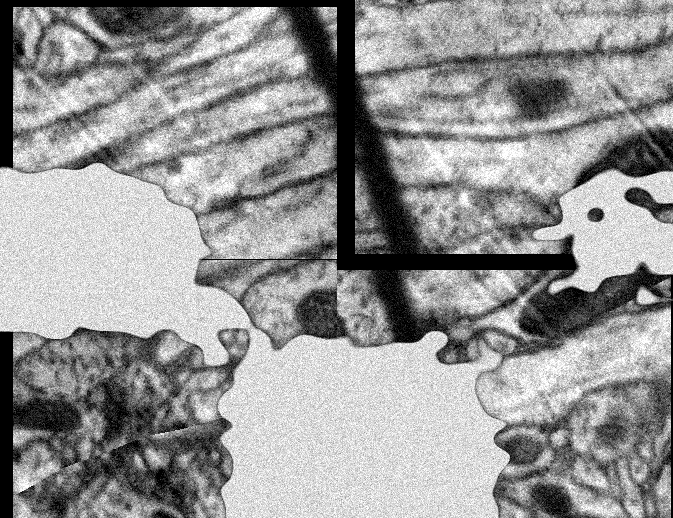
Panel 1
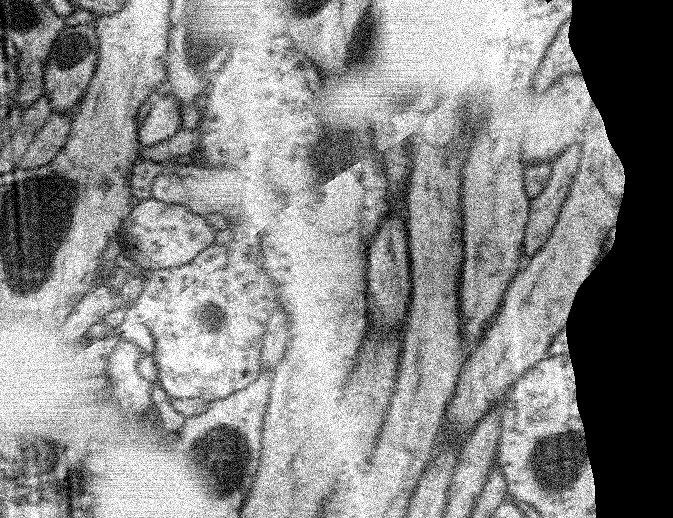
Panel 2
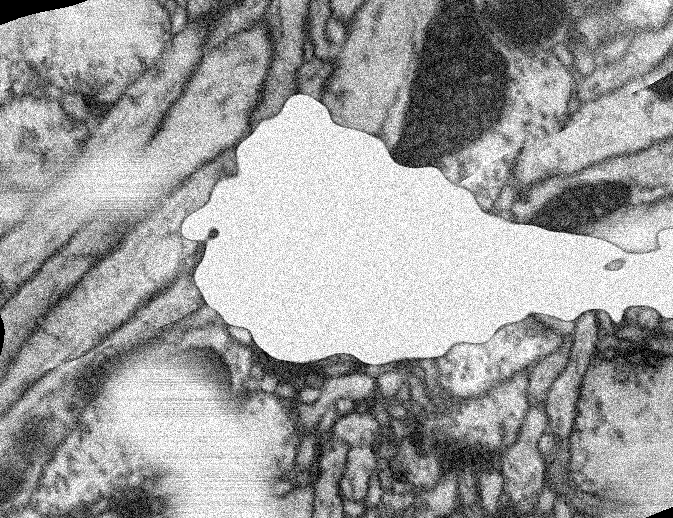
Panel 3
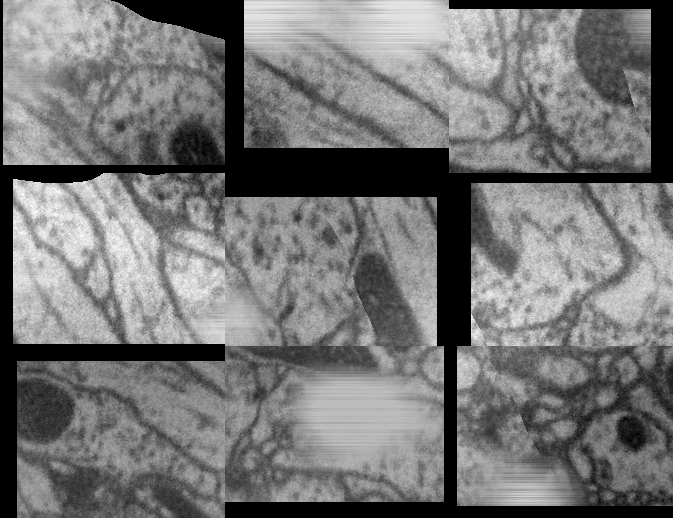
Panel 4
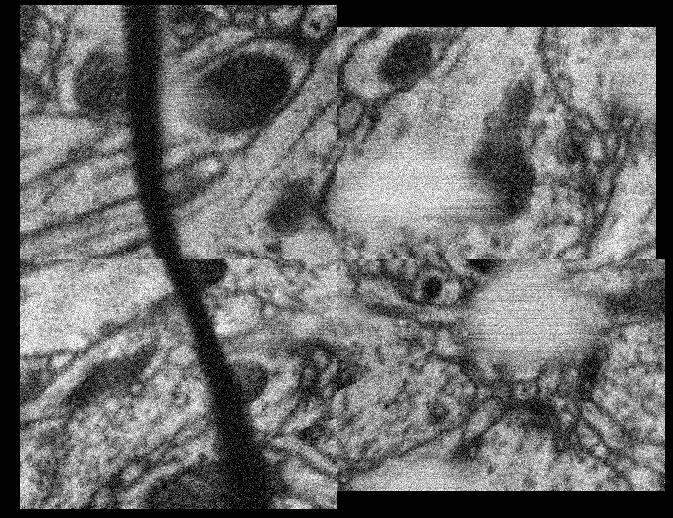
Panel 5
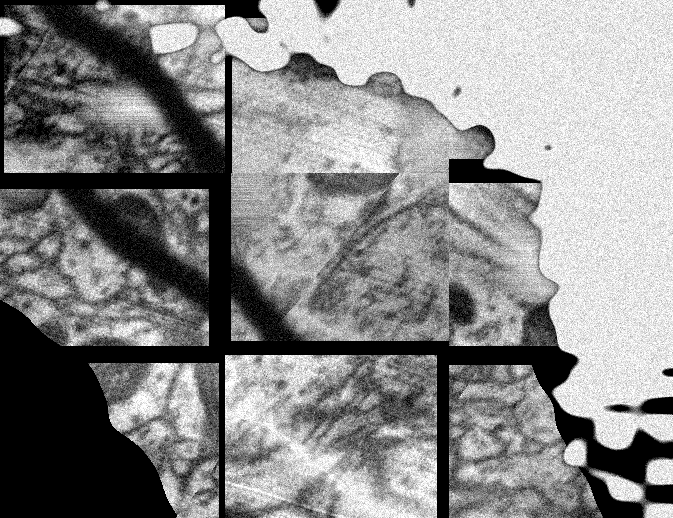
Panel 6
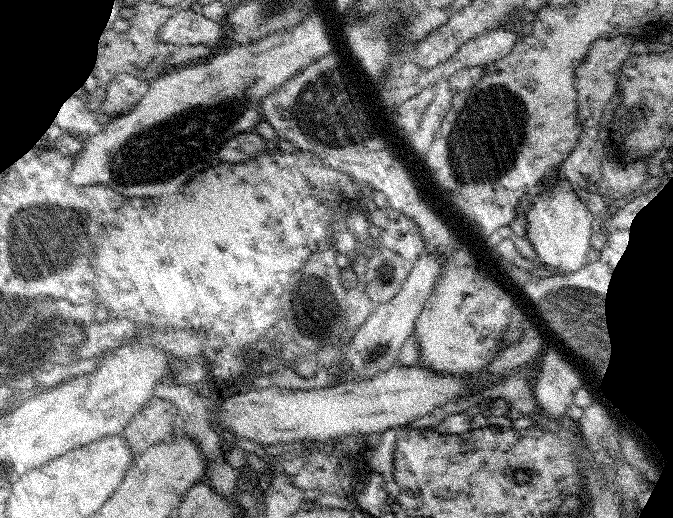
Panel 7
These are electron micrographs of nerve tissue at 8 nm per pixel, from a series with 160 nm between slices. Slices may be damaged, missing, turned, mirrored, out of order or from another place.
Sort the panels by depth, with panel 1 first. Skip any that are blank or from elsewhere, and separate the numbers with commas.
1, 2, 3, 4, 5, 6, 7

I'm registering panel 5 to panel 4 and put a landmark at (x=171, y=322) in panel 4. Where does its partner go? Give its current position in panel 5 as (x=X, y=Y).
(x=301, y=111)

